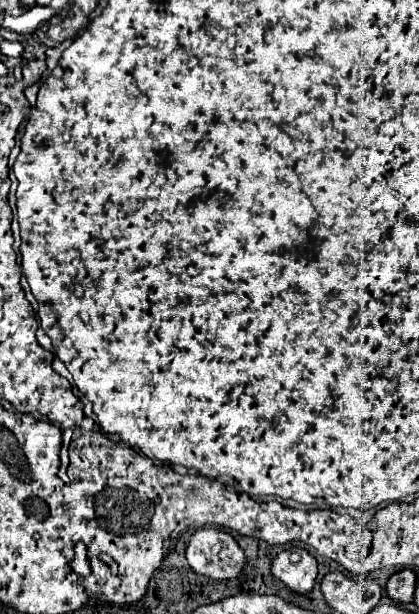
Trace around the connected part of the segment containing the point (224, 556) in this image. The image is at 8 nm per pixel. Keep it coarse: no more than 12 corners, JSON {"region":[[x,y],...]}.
{"region":[[201,528],[187,562],[213,582],[237,578],[247,560],[229,532]]}

